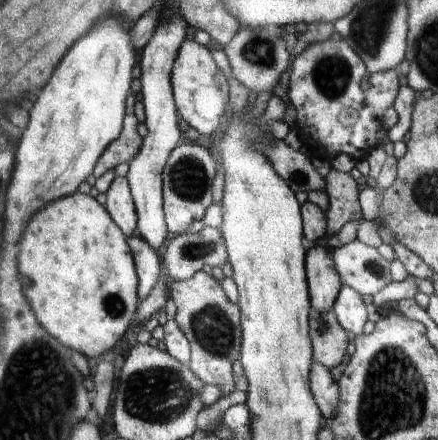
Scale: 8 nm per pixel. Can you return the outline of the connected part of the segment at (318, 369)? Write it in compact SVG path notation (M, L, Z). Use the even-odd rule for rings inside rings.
M316 363L311 368L311 390L327 422L339 416L342 404L339 383L323 363Z

